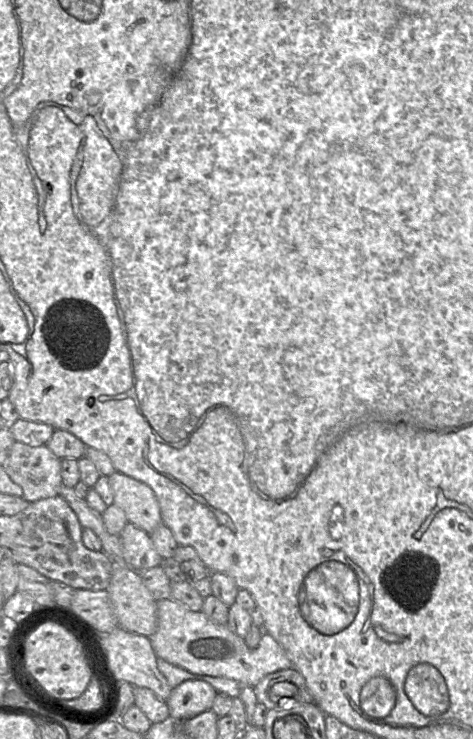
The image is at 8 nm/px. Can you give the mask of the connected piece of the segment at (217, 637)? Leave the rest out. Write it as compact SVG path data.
M172 598L158 601L157 628L149 639L160 659L196 675L224 677L241 685L253 687L266 675L292 667L284 649L264 630L259 645L250 648L227 625L216 624L202 611L194 612Z

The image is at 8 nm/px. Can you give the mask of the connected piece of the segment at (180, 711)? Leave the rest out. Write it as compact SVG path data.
M186 680L174 688L166 703L170 716L177 719L195 717L212 710L217 691L202 680Z

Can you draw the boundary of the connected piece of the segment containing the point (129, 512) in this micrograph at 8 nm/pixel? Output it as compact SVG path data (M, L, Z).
M119 471L108 476L108 479L113 490L114 504L125 512L129 523L136 525L148 534L154 532L162 524L159 501L147 484Z

